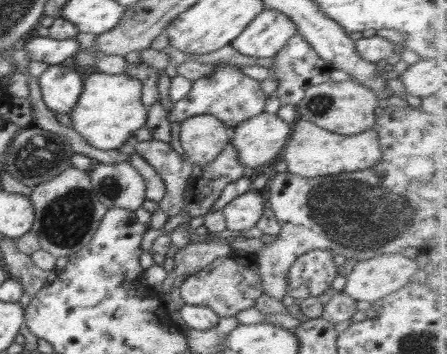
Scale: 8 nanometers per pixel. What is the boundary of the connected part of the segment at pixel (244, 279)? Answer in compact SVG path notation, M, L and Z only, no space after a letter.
M231 256L215 258L207 267L189 274L180 286L180 295L185 304L210 307L220 319L236 317L240 311L254 307L255 301L264 292L262 279L257 270L239 263Z

